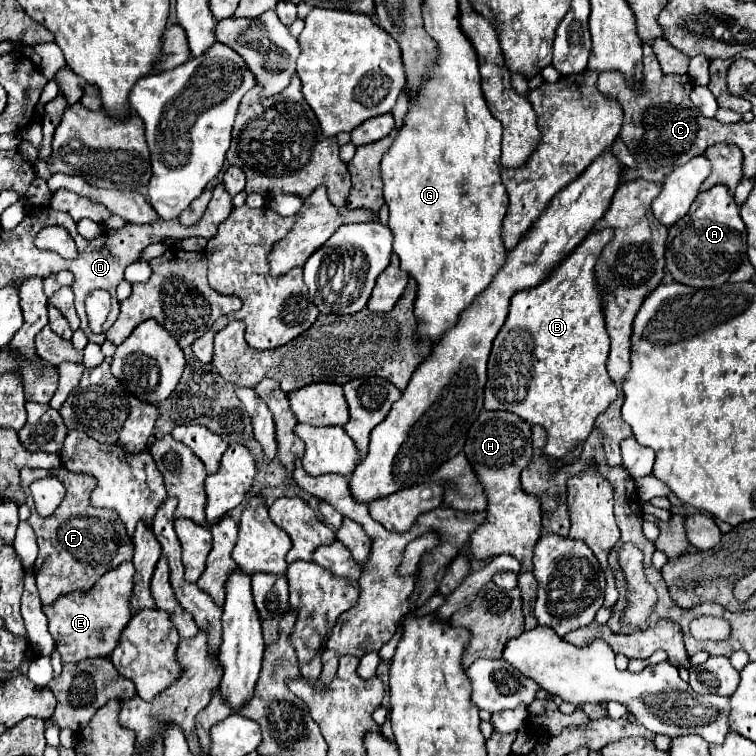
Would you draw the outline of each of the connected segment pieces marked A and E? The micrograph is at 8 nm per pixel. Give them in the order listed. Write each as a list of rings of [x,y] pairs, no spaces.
[[[716,185],[698,195],[684,219],[668,229],[666,267],[674,281],[690,287],[718,287],[746,263],[746,229],[728,187]]]
[[[122,563],[102,575],[98,583],[86,591],[74,591],[66,597],[60,597],[54,605],[44,607],[44,613],[48,617],[48,629],[56,641],[56,649],[62,655],[62,663],[78,663],[86,657],[108,657],[134,617],[134,611],[130,607],[134,595],[134,565]]]

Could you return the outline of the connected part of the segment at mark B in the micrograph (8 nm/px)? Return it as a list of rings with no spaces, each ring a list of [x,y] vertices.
[[[602,229],[590,233],[570,255],[566,255],[548,277],[536,287],[522,289],[510,299],[510,311],[506,323],[494,339],[488,359],[488,383],[484,389],[484,409],[512,411],[526,419],[530,425],[542,425],[548,431],[548,443],[544,453],[548,457],[572,463],[580,451],[576,451],[590,435],[594,419],[606,411],[608,403],[616,399],[616,387],[608,377],[606,359],[610,351],[610,337],[604,319],[604,295],[594,277],[594,265],[604,245],[614,237],[614,229]]]

